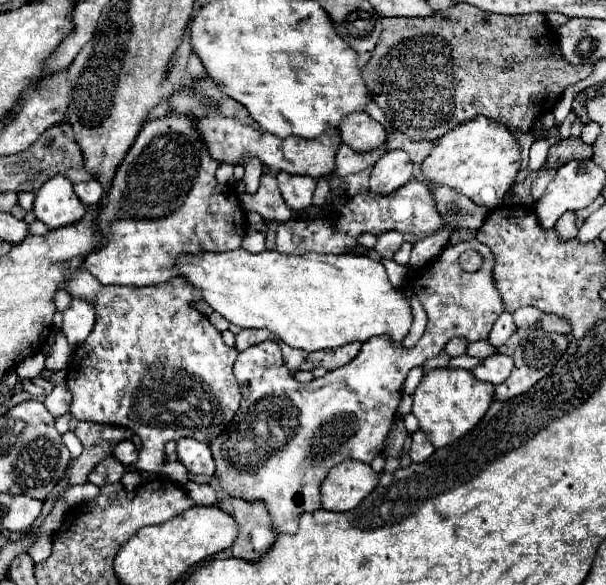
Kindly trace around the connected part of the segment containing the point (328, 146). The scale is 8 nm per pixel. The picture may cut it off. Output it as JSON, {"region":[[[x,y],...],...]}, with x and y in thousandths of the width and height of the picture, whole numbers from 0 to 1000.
{"region":[[[348,133],[325,137],[315,150],[299,150],[279,168],[279,195],[309,195],[318,202],[328,232],[335,236],[338,250],[351,274],[365,280],[394,284],[404,280],[408,270],[424,270],[450,294],[477,294],[490,301],[513,301],[530,304],[546,297],[553,287],[553,260],[563,246],[559,222],[546,219],[533,232],[520,239],[503,239],[490,232],[464,236],[434,236],[434,219],[411,198],[408,185],[398,181],[391,171],[371,164]]]}

